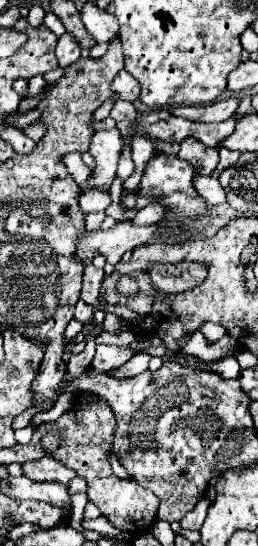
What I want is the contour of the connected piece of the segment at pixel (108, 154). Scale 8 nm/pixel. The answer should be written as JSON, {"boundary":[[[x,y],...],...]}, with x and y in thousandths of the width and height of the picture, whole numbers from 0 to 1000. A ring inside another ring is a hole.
{"boundary":[[[434,234],[434,238],[364,242],[341,278],[372,293],[372,315],[357,330],[341,330],[333,344],[318,344],[318,352],[364,344],[380,344],[388,352],[419,352],[419,333],[450,326],[457,282],[473,278],[473,253],[457,249],[457,238]]]}

